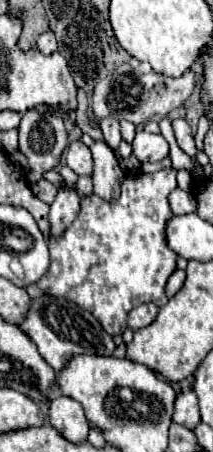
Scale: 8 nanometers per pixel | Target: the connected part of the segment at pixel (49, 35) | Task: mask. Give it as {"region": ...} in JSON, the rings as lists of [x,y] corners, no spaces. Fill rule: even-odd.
{"region":[[[51,30],[43,32],[37,40],[37,48],[43,52],[43,54],[51,54],[57,50],[57,40],[55,40],[55,34]]]}

